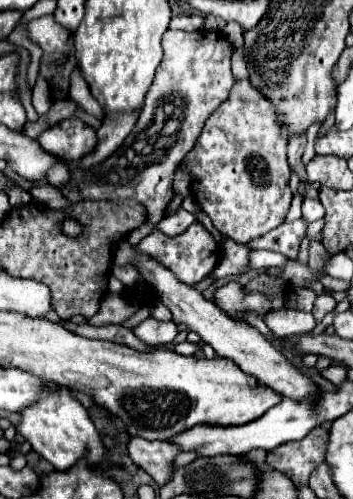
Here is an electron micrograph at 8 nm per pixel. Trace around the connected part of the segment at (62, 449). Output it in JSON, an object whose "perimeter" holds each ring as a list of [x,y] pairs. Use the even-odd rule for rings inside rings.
{"perimeter":[[[57,387],[57,389],[41,391],[39,401],[29,405],[29,409],[23,409],[19,415],[21,415],[21,421],[17,425],[17,433],[25,441],[29,441],[33,451],[45,457],[55,469],[61,469],[61,471],[69,469],[81,457],[85,457],[85,453],[89,463],[99,465],[103,461],[105,447],[101,443],[101,435],[97,433],[85,407],[73,397],[69,389]]]}

